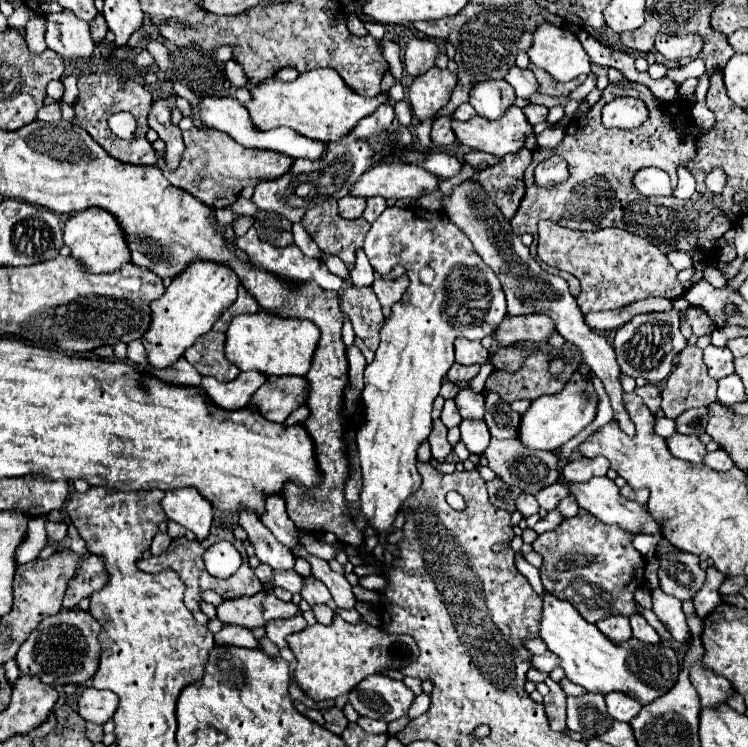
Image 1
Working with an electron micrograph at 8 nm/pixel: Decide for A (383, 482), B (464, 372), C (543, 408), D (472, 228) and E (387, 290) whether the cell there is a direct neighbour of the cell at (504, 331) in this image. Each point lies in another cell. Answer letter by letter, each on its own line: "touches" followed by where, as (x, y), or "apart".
A: touches (499, 323)
B: apart
C: apart
D: touches (538, 313)
E: apart

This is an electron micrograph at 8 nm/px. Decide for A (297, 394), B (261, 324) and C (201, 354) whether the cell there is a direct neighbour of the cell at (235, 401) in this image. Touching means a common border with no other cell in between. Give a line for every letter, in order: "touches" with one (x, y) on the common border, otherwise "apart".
A: touches (255, 391)
B: touches (255, 370)
C: touches (221, 381)

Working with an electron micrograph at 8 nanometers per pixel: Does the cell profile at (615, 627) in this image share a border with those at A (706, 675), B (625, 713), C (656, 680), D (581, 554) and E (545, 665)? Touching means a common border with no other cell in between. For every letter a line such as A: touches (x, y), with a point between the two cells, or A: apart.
A: apart
B: apart
C: touches (608, 638)
D: touches (613, 615)
E: apart

